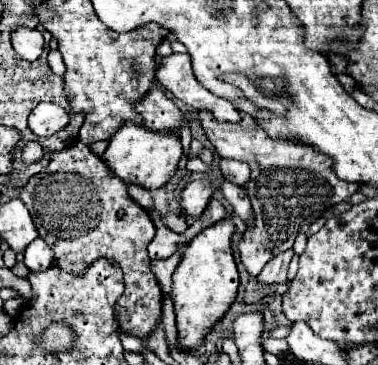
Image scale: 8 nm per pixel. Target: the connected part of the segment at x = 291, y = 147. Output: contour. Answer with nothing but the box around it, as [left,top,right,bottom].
[198,110,360,276]

